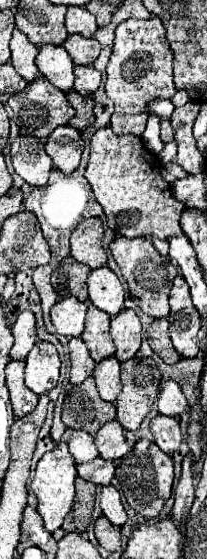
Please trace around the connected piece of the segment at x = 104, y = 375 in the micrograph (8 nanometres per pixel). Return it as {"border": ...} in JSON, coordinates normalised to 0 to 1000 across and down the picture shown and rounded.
{"border":[[[517,639],[459,653],[459,682],[498,717],[556,717],[585,703],[585,649],[556,639]]]}

